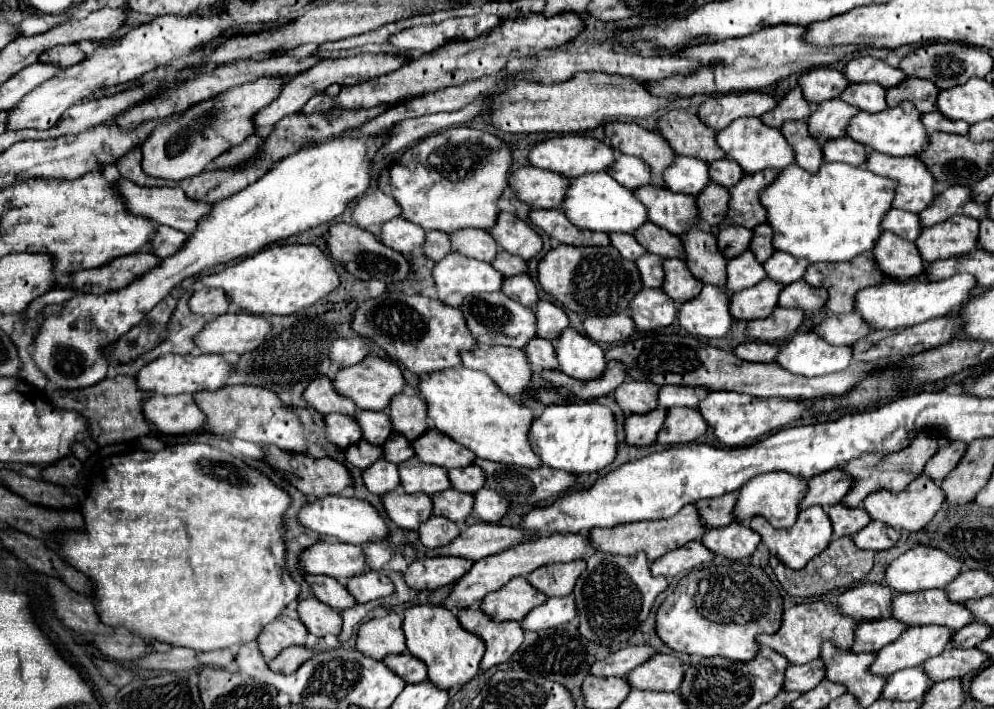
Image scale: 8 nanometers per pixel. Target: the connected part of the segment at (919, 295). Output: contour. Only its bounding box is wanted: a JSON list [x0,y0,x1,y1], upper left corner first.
[854,273,974,329]

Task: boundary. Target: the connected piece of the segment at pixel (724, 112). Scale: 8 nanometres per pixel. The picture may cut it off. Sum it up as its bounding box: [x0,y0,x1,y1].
[698,91,776,131]

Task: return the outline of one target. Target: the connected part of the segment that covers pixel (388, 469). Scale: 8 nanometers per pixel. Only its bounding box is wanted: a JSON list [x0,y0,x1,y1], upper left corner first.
[362,459,398,495]

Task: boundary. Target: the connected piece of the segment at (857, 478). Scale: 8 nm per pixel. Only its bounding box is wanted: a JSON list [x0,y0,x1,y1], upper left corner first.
[842,431,938,507]

